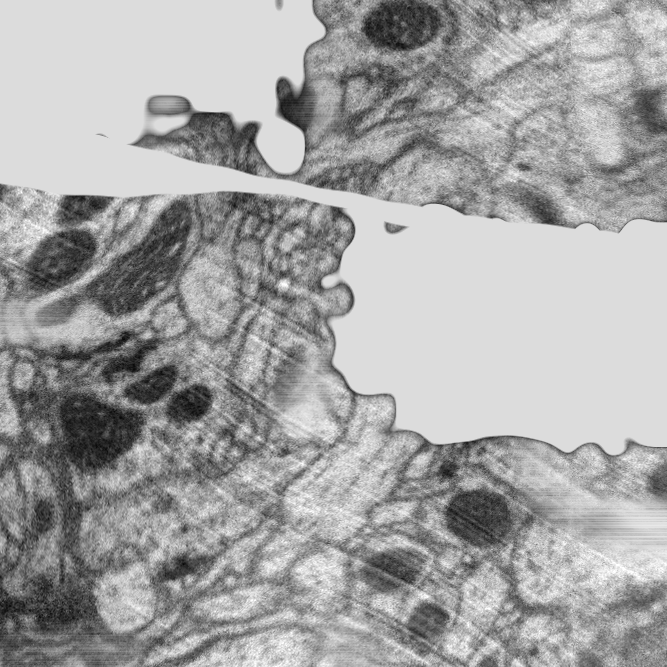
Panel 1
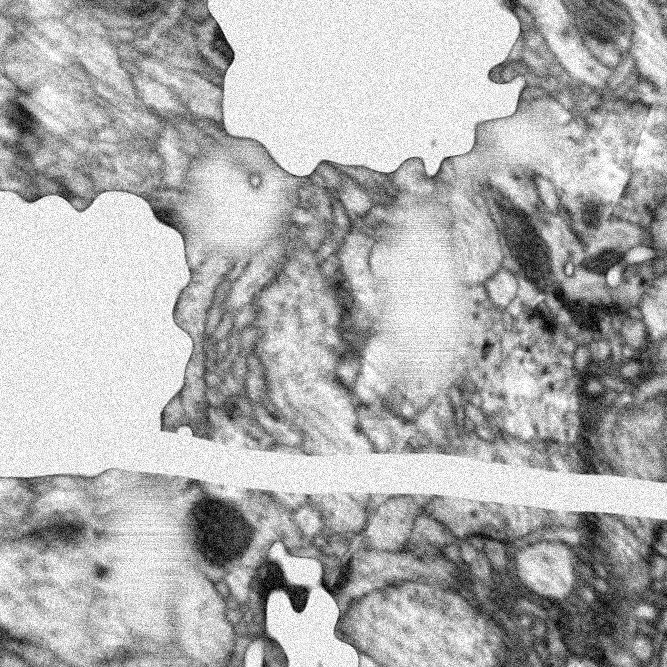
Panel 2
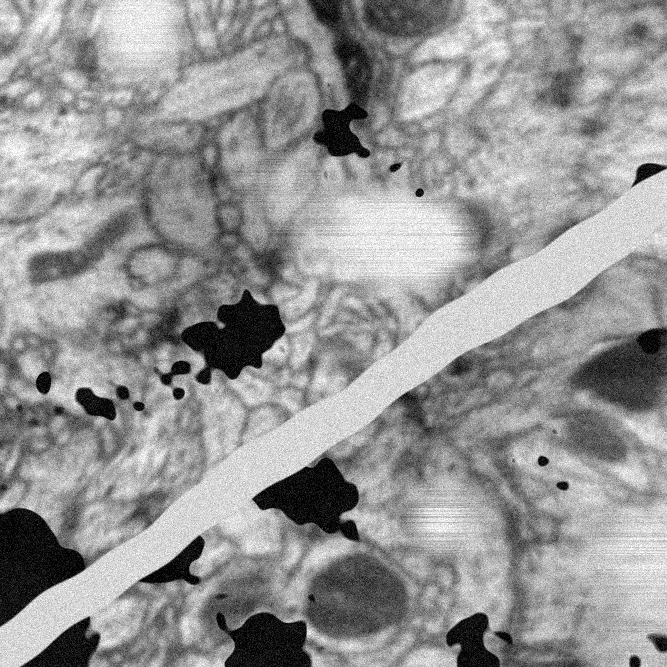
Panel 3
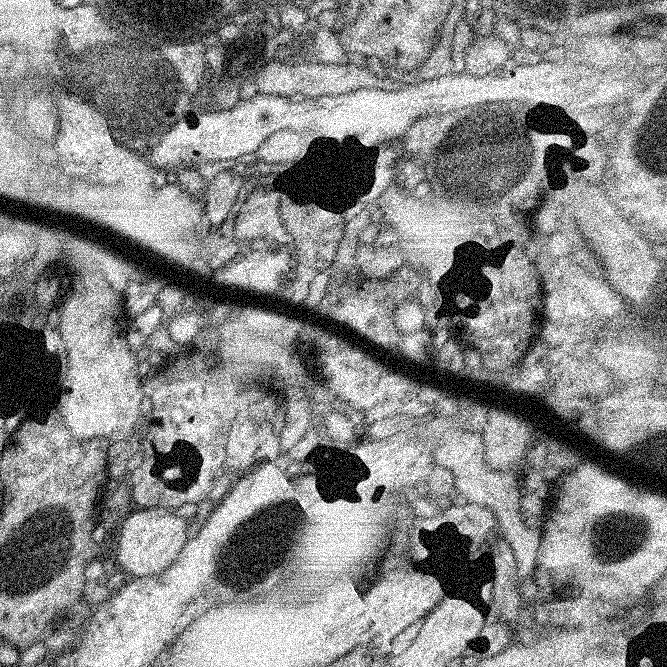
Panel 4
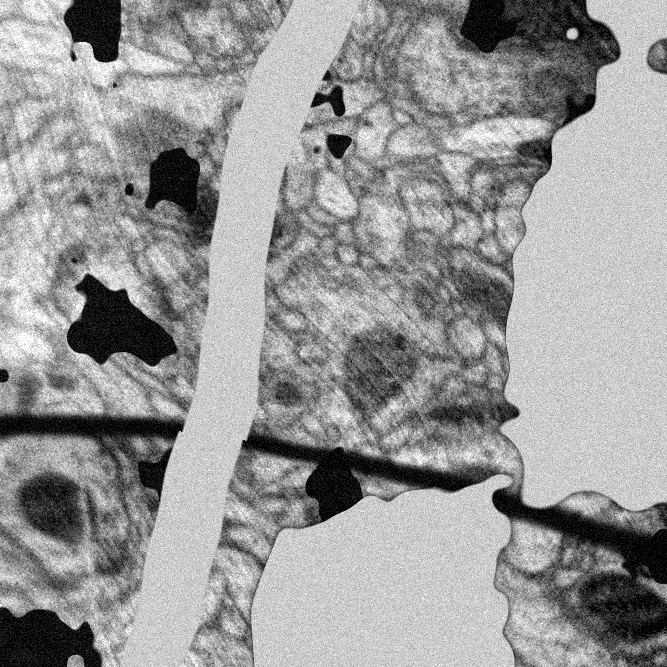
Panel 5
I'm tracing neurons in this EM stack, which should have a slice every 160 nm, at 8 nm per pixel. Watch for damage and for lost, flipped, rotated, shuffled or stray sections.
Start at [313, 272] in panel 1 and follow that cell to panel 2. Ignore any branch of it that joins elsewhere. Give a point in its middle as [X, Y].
[373, 295]

